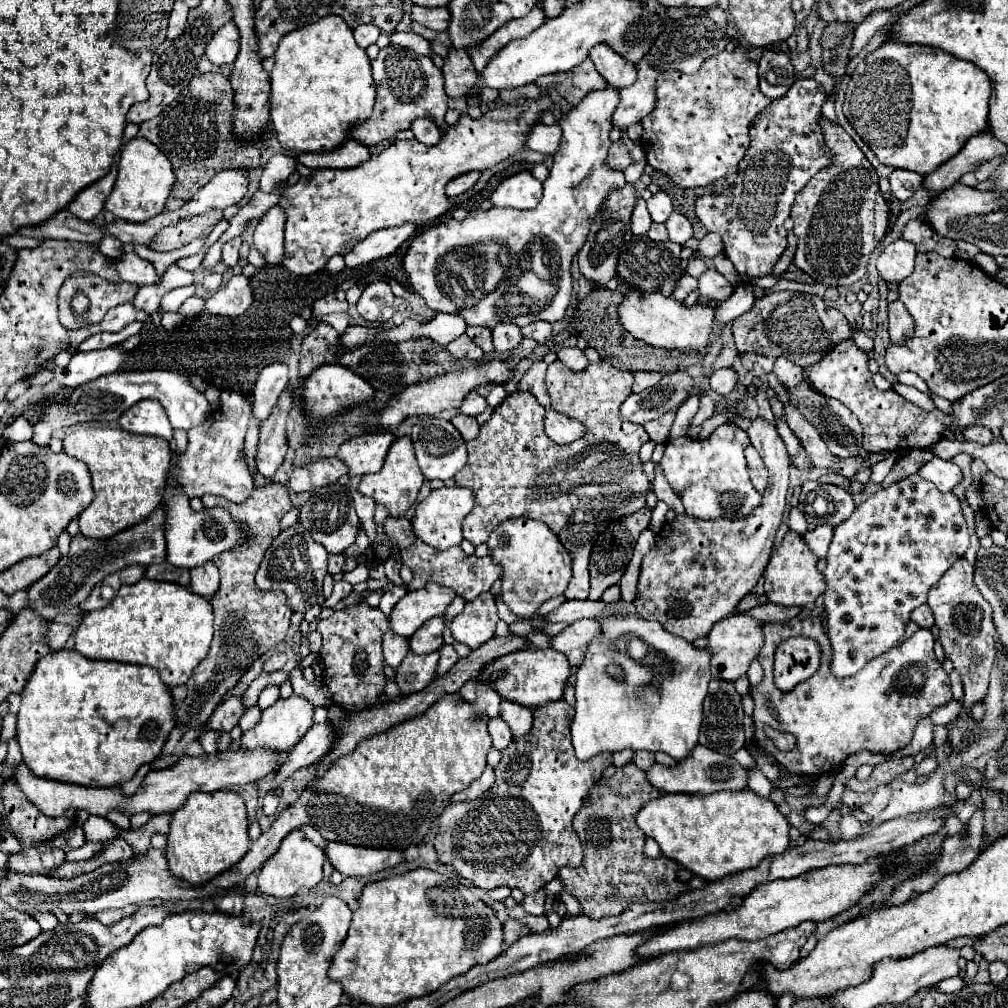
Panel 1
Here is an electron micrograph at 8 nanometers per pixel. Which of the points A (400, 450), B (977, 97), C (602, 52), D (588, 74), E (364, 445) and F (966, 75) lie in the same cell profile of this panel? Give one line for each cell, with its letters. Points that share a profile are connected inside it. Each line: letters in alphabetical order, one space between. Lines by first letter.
A
B F
C
D
E

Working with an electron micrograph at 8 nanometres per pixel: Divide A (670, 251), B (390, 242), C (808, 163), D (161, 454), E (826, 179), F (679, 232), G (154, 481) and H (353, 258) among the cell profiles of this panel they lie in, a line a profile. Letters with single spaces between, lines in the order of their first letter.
A
B H
C
D G
E
F

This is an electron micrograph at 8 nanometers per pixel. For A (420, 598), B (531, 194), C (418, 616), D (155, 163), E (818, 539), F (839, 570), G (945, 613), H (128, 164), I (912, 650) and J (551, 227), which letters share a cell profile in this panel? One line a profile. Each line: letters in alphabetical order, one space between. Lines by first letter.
A C
B
D H
E
F
G
I
J

